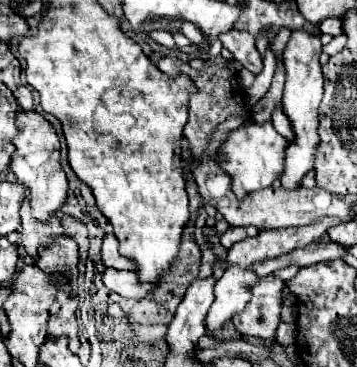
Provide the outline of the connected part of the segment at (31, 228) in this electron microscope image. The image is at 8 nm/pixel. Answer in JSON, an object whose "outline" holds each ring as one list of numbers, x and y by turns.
{"outline":[[28,198,26,202,22,204,22,210,20,210,20,216,22,216,22,244,26,248,26,252,36,260,38,258,38,248,40,248,40,242,42,240,48,240,52,242,56,236,64,234,64,228,60,224,60,218,54,216,48,224,40,224,34,216,32,216,32,208,28,204]]}

